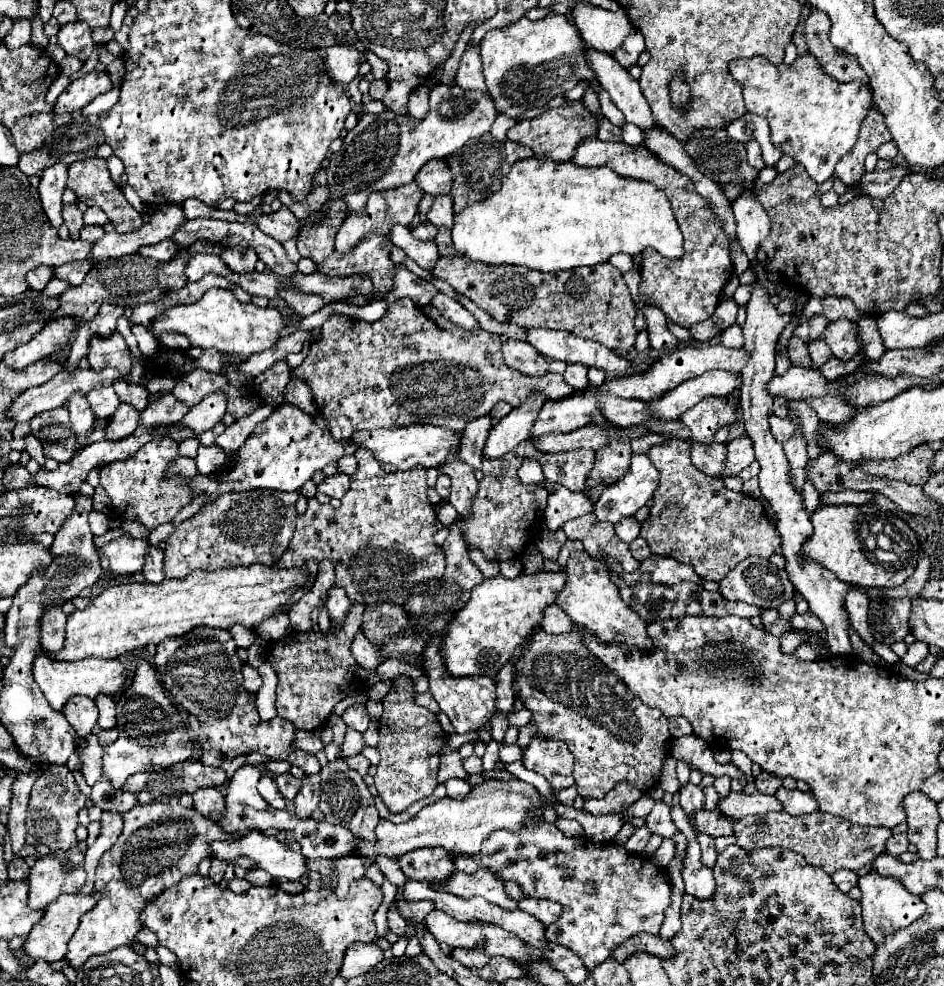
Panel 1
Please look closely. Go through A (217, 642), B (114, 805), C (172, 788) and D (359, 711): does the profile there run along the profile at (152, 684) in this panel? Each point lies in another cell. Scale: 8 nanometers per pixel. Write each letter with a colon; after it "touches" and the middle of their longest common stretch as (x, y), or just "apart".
A: touches (167, 690)
B: touches (110, 782)
C: touches (153, 769)
D: apart

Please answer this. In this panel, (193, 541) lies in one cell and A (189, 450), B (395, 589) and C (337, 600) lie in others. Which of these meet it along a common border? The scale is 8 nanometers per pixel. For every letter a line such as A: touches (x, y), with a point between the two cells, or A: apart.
A: apart
B: touches (290, 540)
C: apart

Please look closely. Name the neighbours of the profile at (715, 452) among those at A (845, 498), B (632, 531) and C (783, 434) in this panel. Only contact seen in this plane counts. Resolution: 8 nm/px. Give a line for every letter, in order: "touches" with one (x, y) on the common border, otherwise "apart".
A: apart
B: apart
C: apart

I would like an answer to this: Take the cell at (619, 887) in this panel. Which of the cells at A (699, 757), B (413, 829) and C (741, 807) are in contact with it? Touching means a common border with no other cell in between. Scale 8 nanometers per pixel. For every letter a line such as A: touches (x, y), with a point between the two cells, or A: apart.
A: apart
B: touches (513, 832)
C: apart

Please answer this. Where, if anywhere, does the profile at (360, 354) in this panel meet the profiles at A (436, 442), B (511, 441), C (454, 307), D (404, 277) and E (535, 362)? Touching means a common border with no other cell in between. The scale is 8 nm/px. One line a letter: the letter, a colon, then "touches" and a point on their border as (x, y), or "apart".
A: touches (405, 426)
B: touches (532, 393)
C: touches (467, 328)
D: touches (409, 299)
E: touches (517, 370)

